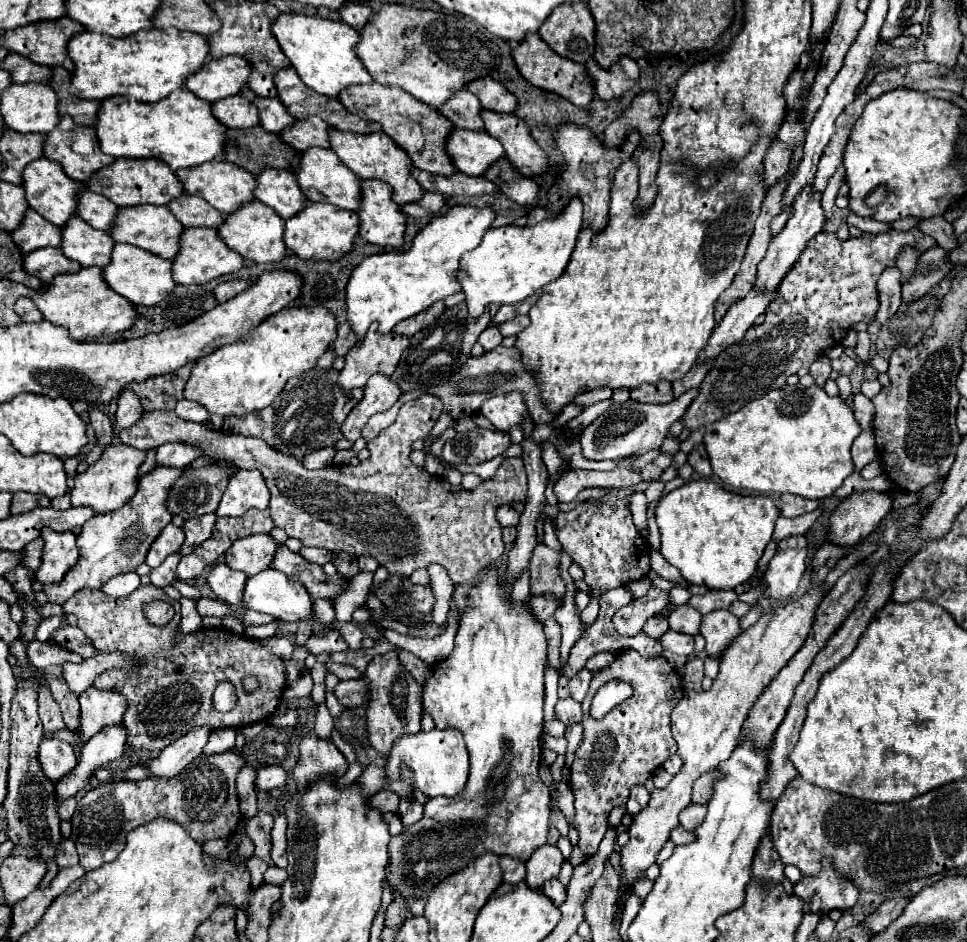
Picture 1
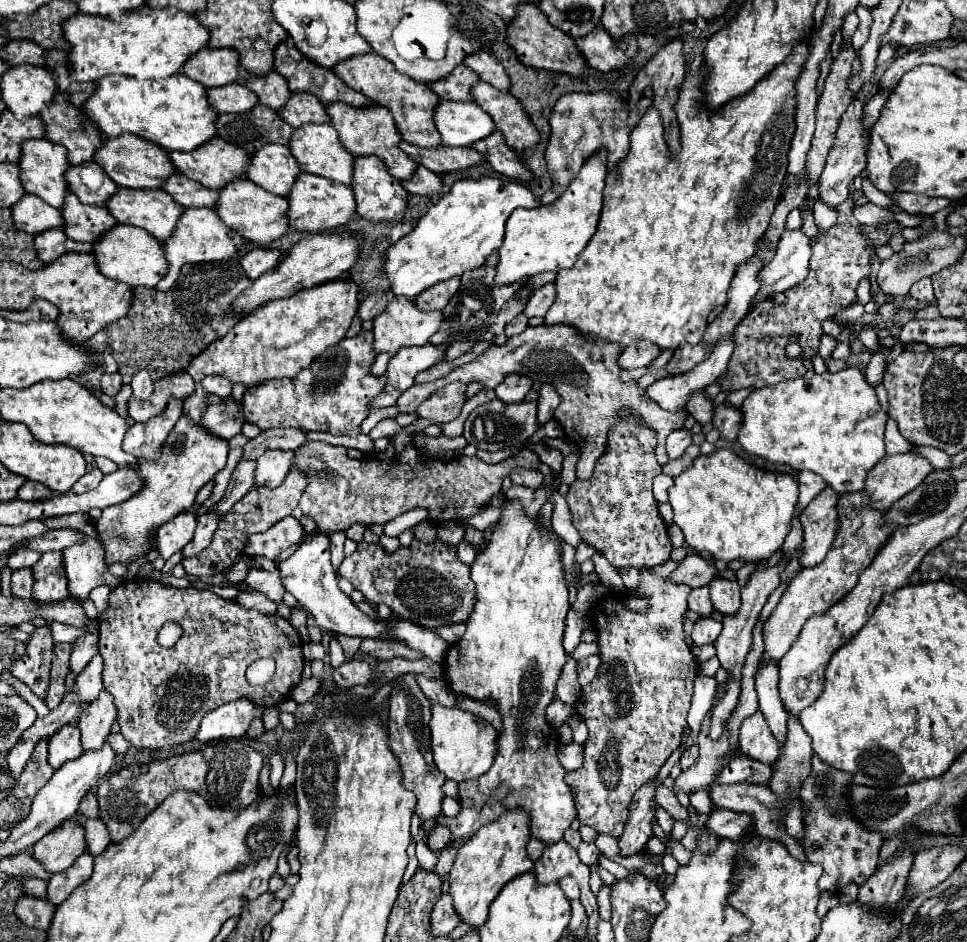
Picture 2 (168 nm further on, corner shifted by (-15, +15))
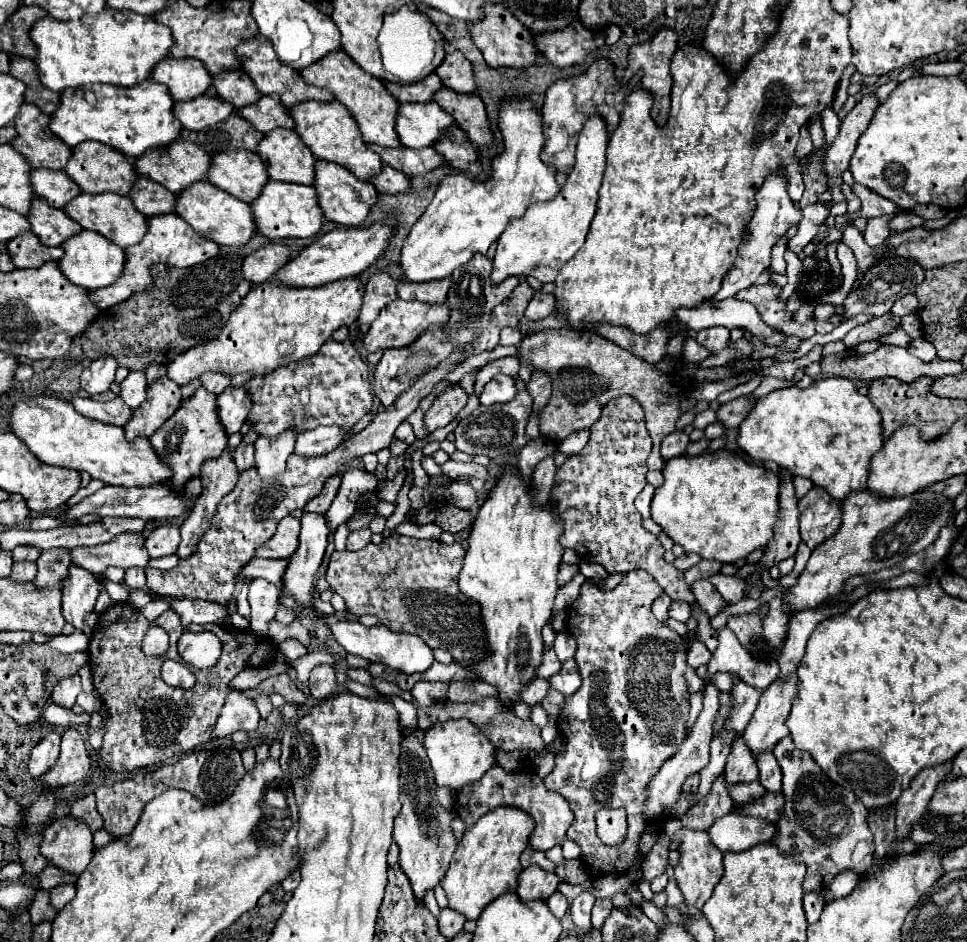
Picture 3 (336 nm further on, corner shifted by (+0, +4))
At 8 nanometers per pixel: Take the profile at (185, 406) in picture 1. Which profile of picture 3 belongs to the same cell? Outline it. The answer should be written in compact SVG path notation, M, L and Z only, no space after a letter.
M204 372L200 376L200 384L202 384L202 388L206 388L212 394L220 394L226 386L230 386L230 378L224 374L218 374L218 372Z

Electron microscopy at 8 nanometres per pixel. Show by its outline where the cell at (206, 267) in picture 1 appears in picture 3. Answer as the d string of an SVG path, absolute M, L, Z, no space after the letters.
M176 214L154 216L154 218L148 218L148 222L150 222L150 228L148 228L148 234L144 236L144 240L136 246L126 248L126 266L124 266L124 274L120 276L120 280L116 280L108 288L100 288L100 290L90 292L92 302L100 310L106 310L114 304L120 304L120 300L126 300L132 292L150 290L152 288L152 266L154 264L168 264L168 266L176 266L176 268L188 268L188 266L196 266L204 260L210 260L212 256L218 256L218 252L220 252L220 246L216 242L198 236L192 230L192 226Z

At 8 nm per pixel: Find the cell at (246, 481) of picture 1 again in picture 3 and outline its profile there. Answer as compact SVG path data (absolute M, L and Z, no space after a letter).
M286 430L278 438L264 438L260 436L254 442L254 458L256 458L256 472L262 480L278 476L286 468L286 458L294 450L294 440L296 432Z

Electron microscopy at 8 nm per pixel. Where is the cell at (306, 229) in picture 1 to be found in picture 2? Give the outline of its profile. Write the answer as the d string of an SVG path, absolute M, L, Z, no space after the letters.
M299 173L295 185L287 195L287 203L289 203L287 209L289 227L305 233L317 233L317 231L321 233L321 231L343 227L355 215L355 197L349 185L335 183L331 179L311 175L311 173Z

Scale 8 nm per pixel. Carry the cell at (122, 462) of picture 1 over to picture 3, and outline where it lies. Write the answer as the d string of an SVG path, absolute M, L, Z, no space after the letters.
M166 376L148 386L146 400L134 410L132 420L124 426L126 440L152 436L182 404L180 386Z

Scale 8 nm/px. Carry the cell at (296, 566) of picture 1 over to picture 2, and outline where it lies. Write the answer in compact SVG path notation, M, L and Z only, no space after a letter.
M415 537L411 545L393 553L387 553L381 543L361 541L355 553L343 559L339 575L351 581L365 595L365 601L373 605L385 603L397 617L411 619L427 629L467 623L477 601L469 565L459 561L455 545L445 545L439 537L433 543L423 543Z

